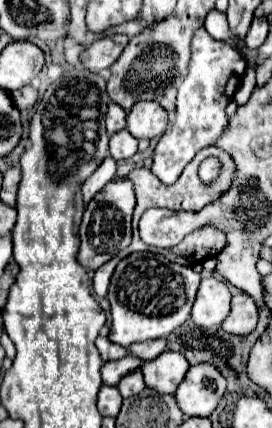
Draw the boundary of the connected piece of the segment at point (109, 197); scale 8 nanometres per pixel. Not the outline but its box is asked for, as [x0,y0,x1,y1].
[78,178,134,270]

